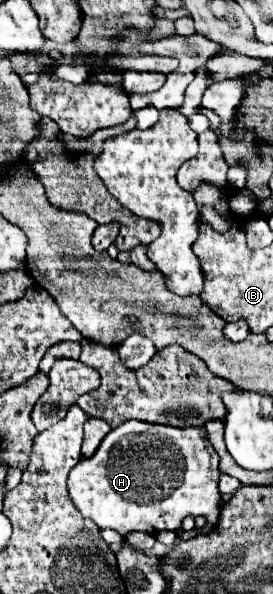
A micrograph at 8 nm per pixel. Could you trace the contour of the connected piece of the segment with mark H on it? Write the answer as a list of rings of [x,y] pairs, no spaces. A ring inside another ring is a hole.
[[[126,420],[126,424],[118,426],[116,430],[112,430],[102,440],[102,444],[98,446],[98,452],[94,452],[94,456],[90,456],[86,460],[80,460],[80,464],[72,468],[72,472],[68,476],[68,494],[74,502],[74,506],[78,508],[78,512],[84,518],[90,518],[94,524],[98,524],[98,528],[112,528],[122,536],[126,536],[128,532],[134,532],[134,530],[148,532],[148,534],[158,534],[162,530],[180,530],[184,518],[188,518],[188,516],[192,516],[192,518],[204,516],[210,526],[218,524],[218,516],[220,516],[220,508],[222,508],[222,494],[220,494],[220,488],[218,488],[218,476],[220,476],[220,472],[218,472],[218,454],[214,452],[214,448],[210,448],[210,442],[206,440],[204,428],[196,428],[196,426],[172,428],[172,426],[162,426],[162,424],[146,424],[146,422],[140,422],[140,420]]]

